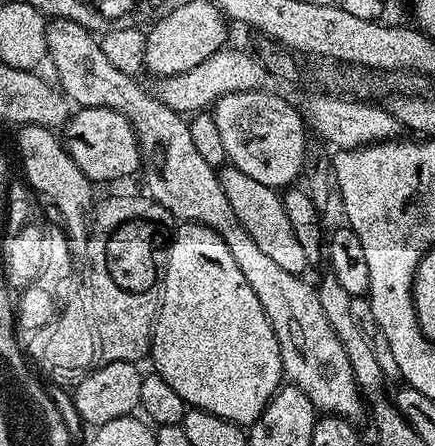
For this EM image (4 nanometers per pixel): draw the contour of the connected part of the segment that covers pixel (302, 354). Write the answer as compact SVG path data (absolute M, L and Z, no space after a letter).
M51 19L47 24L47 59L49 63L55 66L55 75L59 78L58 86L61 88L62 94L76 108L80 107L108 107L117 113L121 113L125 118L131 122L131 128L135 130L135 136L139 142L139 158L141 160L141 176L147 182L145 188L146 194L152 199L156 199L159 204L165 209L169 209L169 213L174 215L176 220L185 223L200 223L206 227L212 227L213 230L219 234L221 241L225 241L225 245L229 245L229 253L233 253L233 261L237 261L237 269L241 269L241 273L245 273L245 281L249 281L249 289L253 289L253 293L257 293L257 301L261 301L261 305L265 309L265 313L269 317L269 325L273 325L273 333L277 337L277 345L281 349L281 365L283 366L284 376L295 386L301 389L301 393L305 393L305 397L309 397L309 401L313 401L316 412L326 415L335 415L337 418L347 419L352 424L358 424L358 419L363 415L363 405L365 409L365 399L360 392L359 385L355 380L353 373L353 366L350 364L348 354L345 353L345 348L338 340L337 333L333 331L333 326L329 323L325 312L321 309L321 301L318 300L318 293L316 288L310 283L306 283L306 278L289 273L286 269L280 269L275 262L271 260L262 249L257 246L257 241L253 241L253 237L249 237L249 233L245 229L245 225L241 225L241 221L237 221L237 213L233 213L233 205L229 205L229 197L225 197L225 193L221 190L221 181L219 180L219 173L216 168L209 165L209 161L205 161L205 157L201 157L201 153L197 153L197 148L193 145L193 137L189 137L189 122L180 112L169 109L169 105L160 102L156 94L149 95L138 83L136 76L129 73L123 73L116 66L111 64L105 54L102 53L100 40L96 38L92 32L86 31L81 25L77 25L68 19Z

